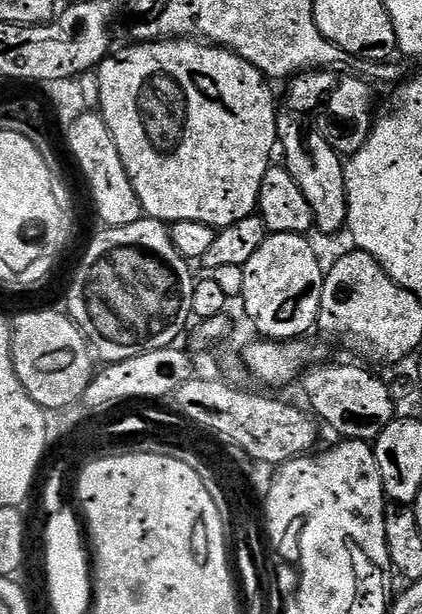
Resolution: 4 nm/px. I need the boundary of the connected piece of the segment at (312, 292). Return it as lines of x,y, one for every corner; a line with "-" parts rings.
268,234
266,241
243,266
245,289
241,304
251,323
267,341
295,341
319,321
324,271
310,248
310,238
302,235

